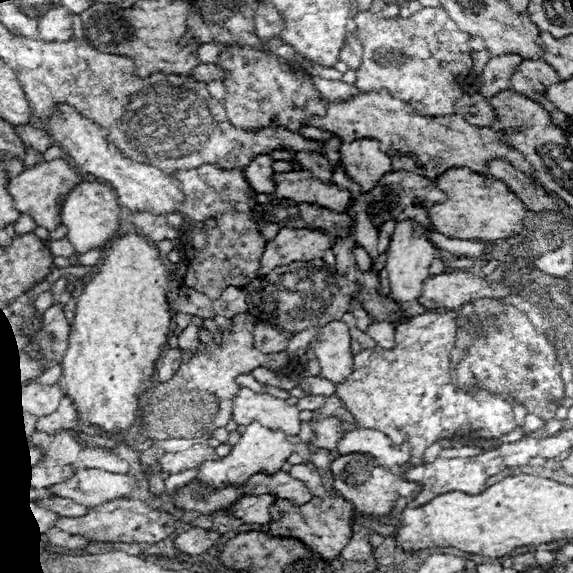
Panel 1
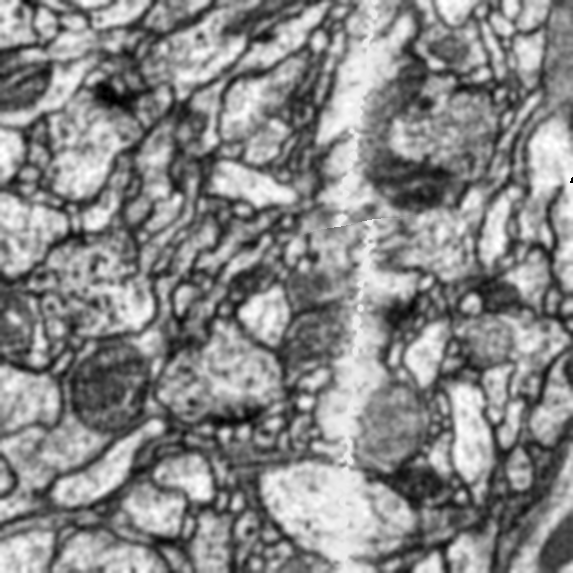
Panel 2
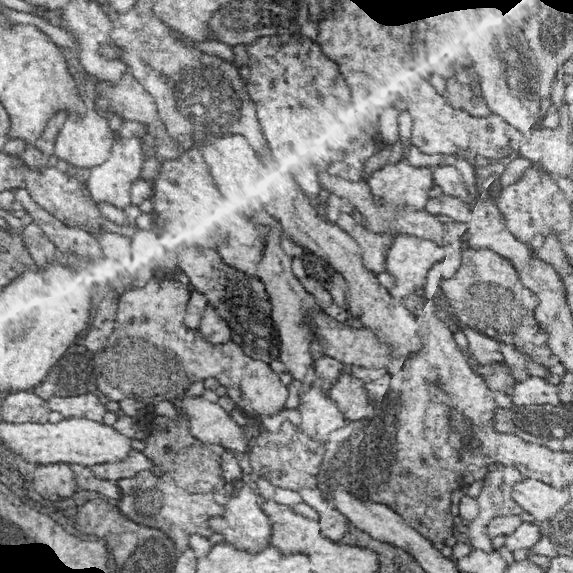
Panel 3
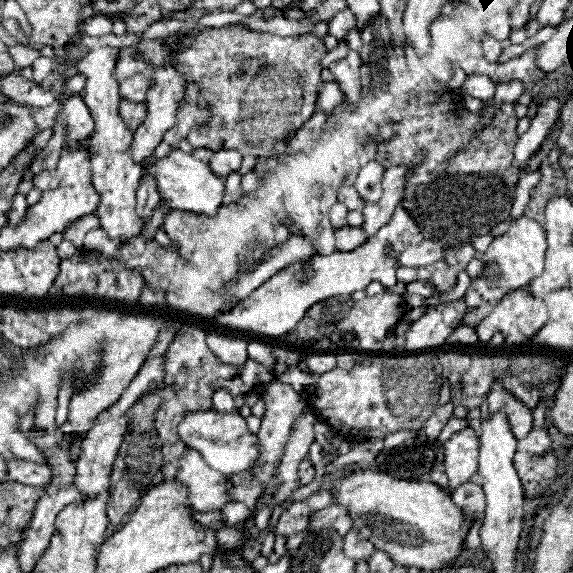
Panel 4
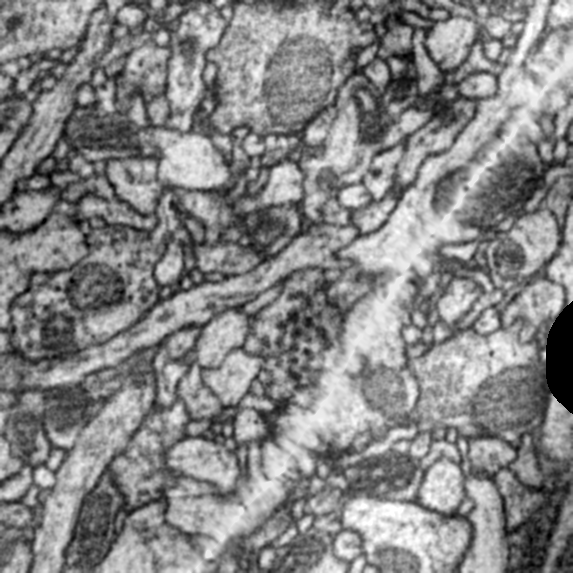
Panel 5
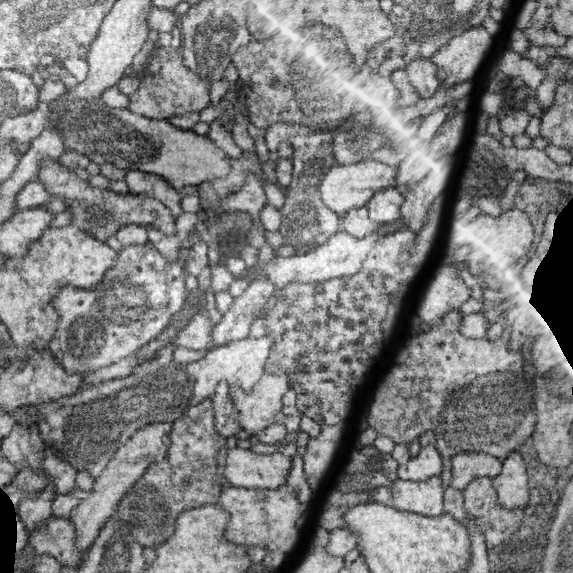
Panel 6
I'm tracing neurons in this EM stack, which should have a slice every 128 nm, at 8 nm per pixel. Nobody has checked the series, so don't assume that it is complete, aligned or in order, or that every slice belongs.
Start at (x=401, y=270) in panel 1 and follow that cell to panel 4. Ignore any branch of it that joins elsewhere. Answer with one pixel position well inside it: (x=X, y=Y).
(x=188, y=184)

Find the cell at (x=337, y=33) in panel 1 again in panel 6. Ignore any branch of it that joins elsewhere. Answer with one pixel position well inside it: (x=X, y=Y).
(x=20, y=292)

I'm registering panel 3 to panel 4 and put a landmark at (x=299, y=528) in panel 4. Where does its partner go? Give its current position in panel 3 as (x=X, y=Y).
(x=21, y=248)

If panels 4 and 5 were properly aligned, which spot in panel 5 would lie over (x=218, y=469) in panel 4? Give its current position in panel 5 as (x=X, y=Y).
(x=187, y=495)

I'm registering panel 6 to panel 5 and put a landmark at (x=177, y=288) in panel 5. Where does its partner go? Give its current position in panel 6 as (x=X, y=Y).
(x=206, y=296)

